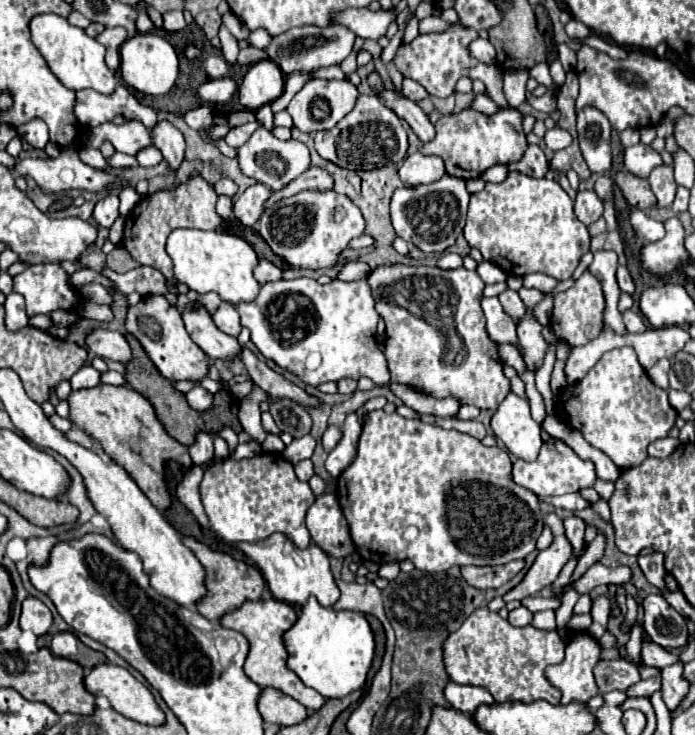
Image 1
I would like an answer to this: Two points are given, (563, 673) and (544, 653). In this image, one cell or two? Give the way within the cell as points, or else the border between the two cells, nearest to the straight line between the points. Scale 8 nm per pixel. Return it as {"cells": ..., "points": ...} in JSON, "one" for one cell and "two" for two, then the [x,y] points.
{"cells":"two","points":[[561,703],[561,692],[548,680],[545,671],[546,668],[561,664],[564,661],[565,645]]}

